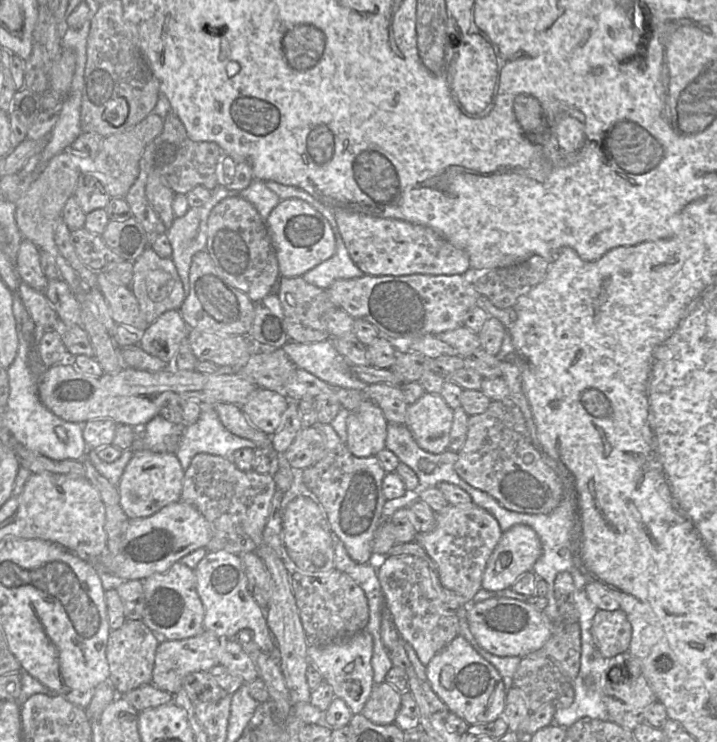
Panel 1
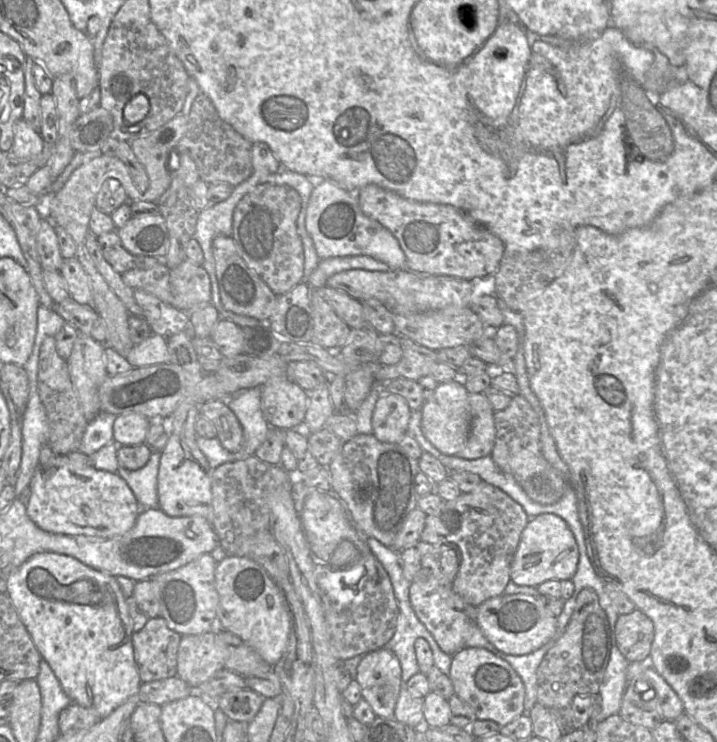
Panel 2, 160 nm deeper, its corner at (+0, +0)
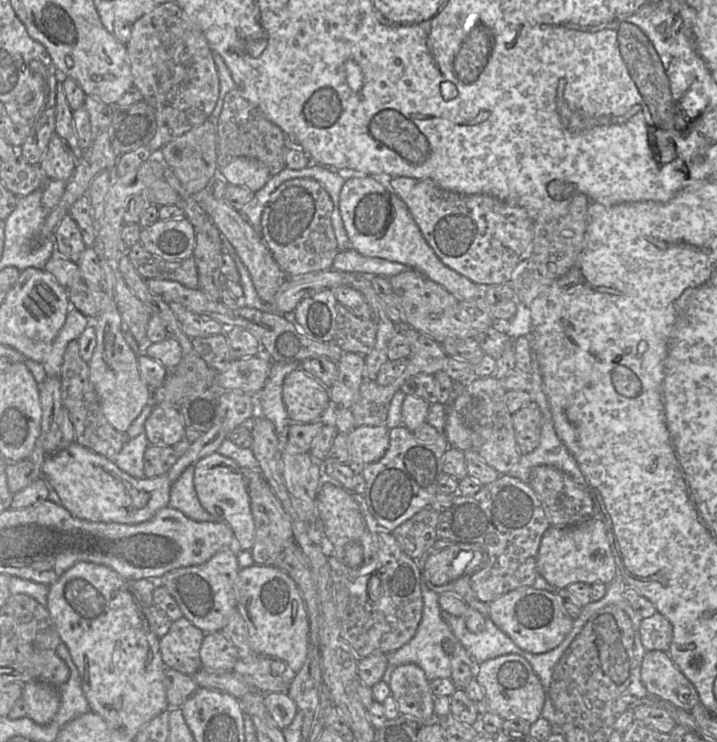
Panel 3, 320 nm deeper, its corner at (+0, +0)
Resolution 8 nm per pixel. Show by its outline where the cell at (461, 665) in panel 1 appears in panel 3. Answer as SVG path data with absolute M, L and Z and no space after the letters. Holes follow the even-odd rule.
M509 654L486 660L477 665L474 680L484 689L487 712L504 720L523 719L530 724L541 717L546 694L531 664L522 656Z

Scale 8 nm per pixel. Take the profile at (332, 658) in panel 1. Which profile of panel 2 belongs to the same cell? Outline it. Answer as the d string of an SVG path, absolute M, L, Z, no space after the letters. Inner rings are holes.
M386 648L368 652L357 663L354 680L360 686L362 699L370 705L376 717L393 719L399 694L404 687L398 658Z

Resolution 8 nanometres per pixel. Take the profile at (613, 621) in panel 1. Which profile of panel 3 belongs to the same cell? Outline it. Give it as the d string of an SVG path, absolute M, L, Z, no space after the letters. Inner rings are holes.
M660 613L644 618L639 628L640 638L647 651L659 650L668 653L673 627L670 621Z

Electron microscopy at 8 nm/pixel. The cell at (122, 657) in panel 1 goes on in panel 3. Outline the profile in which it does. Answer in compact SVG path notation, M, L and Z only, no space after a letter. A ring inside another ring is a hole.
M184 617L173 621L167 634L159 638L165 667L193 676L201 668L200 647L205 634Z

